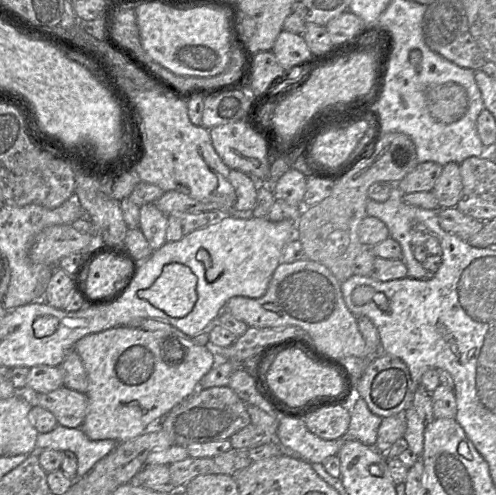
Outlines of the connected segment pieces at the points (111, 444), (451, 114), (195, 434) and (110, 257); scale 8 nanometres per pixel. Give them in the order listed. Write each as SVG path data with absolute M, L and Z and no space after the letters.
M58 424L50 432L38 434L36 452L45 449L73 452L78 463L76 479L80 479L117 445L116 441L109 439L91 440L82 428L68 428Z
M455 82L429 85L427 108L438 122L451 124L461 119L467 112L469 99L463 86Z
M229 387L199 389L176 405L160 422L160 428L167 433L173 444L187 447L193 443L209 443L230 439L235 433L251 424L247 405Z
M111 253L96 257L89 266L86 291L90 296L115 296L131 271L131 262Z

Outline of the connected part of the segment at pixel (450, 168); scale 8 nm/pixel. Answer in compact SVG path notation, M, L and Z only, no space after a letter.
M455 162L444 165L431 192L440 208L456 207L462 192L460 165Z

